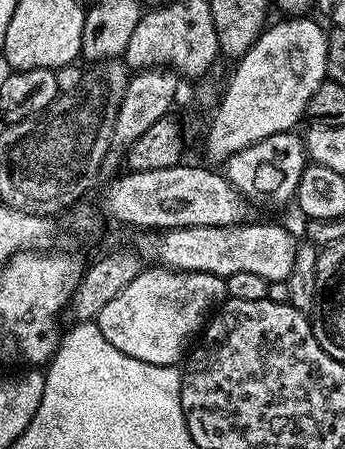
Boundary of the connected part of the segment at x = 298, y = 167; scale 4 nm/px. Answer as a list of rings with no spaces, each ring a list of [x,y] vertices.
[[[279,133],[266,140],[258,140],[225,161],[224,175],[235,188],[255,204],[286,204],[295,199],[298,183],[308,167],[306,145],[294,134]]]

